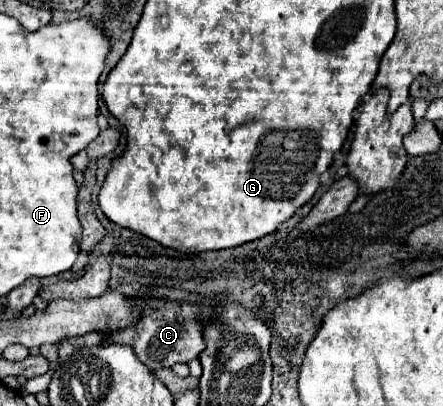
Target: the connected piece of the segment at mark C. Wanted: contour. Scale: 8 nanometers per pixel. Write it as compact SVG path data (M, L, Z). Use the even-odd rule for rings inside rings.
M165 303L163 307L159 307L155 311L147 309L137 323L129 325L125 329L105 331L107 345L109 343L131 345L135 355L139 357L139 361L145 363L145 367L153 373L159 369L173 367L175 363L189 363L191 359L197 359L205 347L205 341L201 335L201 323L195 319L197 313L199 313L199 309L189 303Z

